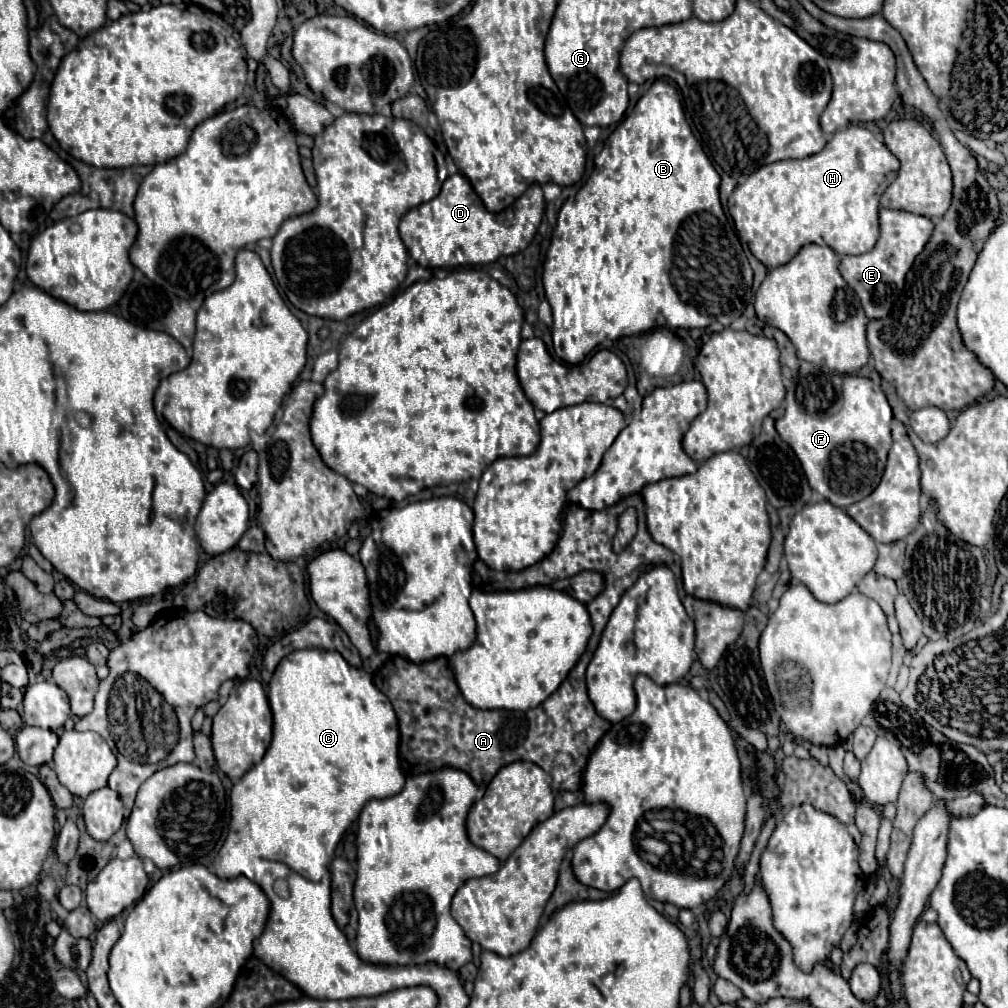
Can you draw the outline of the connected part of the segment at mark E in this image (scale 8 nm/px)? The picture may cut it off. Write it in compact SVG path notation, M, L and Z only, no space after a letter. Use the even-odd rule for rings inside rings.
M880 209L880 239L868 253L844 255L840 261L840 273L844 281L856 291L868 319L888 317L894 299L902 293L906 283L906 273L910 271L914 259L922 253L934 231L934 223L928 217L914 215L908 211Z

